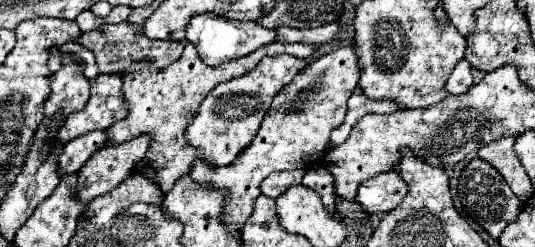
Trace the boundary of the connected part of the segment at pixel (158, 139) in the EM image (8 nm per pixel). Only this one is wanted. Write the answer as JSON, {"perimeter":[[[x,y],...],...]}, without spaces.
{"perimeter":[[[275,41],[275,43],[259,47],[257,51],[249,53],[245,57],[233,59],[231,63],[225,63],[223,67],[207,67],[203,63],[203,59],[199,59],[197,49],[191,43],[187,43],[183,49],[183,55],[165,69],[157,69],[157,67],[149,65],[147,61],[137,61],[131,67],[131,71],[123,75],[123,93],[127,99],[127,107],[131,107],[131,115],[127,115],[127,119],[123,123],[115,123],[113,127],[107,129],[107,141],[101,147],[119,145],[119,143],[131,141],[133,137],[139,137],[139,135],[151,135],[149,149],[147,149],[145,157],[135,165],[135,169],[139,175],[147,177],[163,193],[167,193],[167,191],[171,191],[171,187],[175,185],[177,179],[187,175],[187,171],[191,169],[191,163],[197,161],[197,149],[185,141],[183,133],[185,133],[185,127],[191,123],[193,115],[197,115],[203,99],[219,83],[245,75],[247,71],[255,69],[257,63],[267,55],[289,53],[293,57],[307,59],[313,53],[317,53],[317,49],[319,49],[317,45],[299,45],[299,43],[283,45],[283,43]]]}

